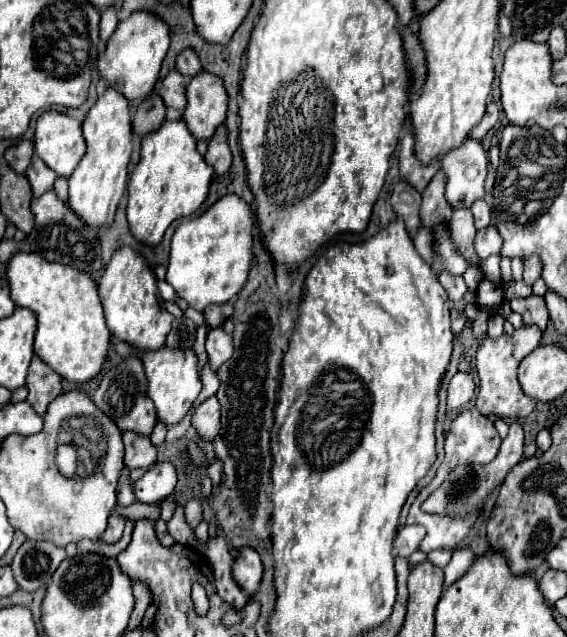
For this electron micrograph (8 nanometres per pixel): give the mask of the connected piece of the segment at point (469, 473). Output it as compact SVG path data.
M511 423L509 425L509 433L501 443L501 449L497 453L497 457L489 463L483 465L479 469L471 469L471 467L457 467L453 471L453 475L449 477L449 481L445 481L425 503L423 503L423 511L427 513L447 513L447 515L465 515L467 511L471 511L473 507L477 507L481 501L485 501L489 497L489 493L503 483L507 471L519 463L523 459L523 429L519 423Z

